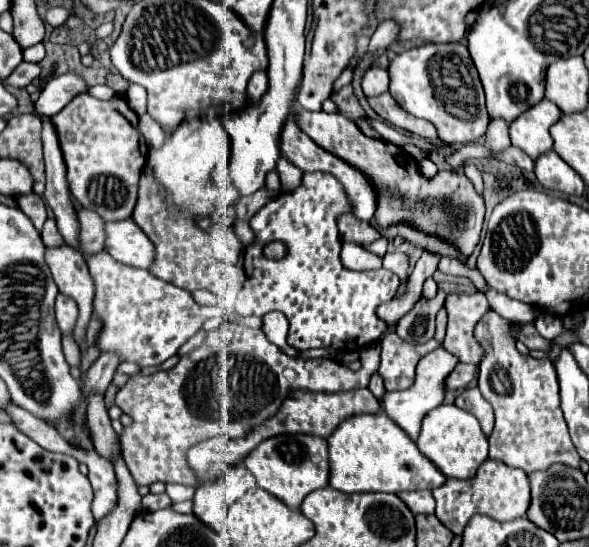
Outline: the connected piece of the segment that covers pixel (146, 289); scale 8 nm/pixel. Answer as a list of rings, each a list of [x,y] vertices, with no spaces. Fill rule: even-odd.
[[[106,250],[84,256],[96,286],[94,316],[102,322],[102,330],[96,338],[100,352],[116,354],[122,362],[134,362],[140,368],[160,366],[178,354],[180,346],[202,328],[204,320],[214,316],[214,308],[196,304],[190,292],[162,282],[162,278],[150,274],[146,268],[122,266],[122,262],[114,262]]]

